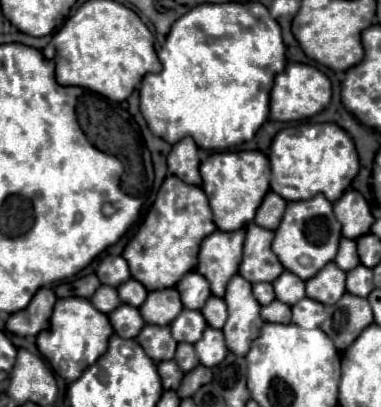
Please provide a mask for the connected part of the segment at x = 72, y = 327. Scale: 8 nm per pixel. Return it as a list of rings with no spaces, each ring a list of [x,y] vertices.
[[[69,297],[69,299],[59,299],[55,303],[49,327],[41,331],[41,335],[37,335],[37,349],[49,361],[49,365],[57,375],[61,375],[67,381],[73,381],[79,379],[85,367],[93,365],[107,351],[111,335],[113,327],[105,313],[97,311],[89,299]]]

